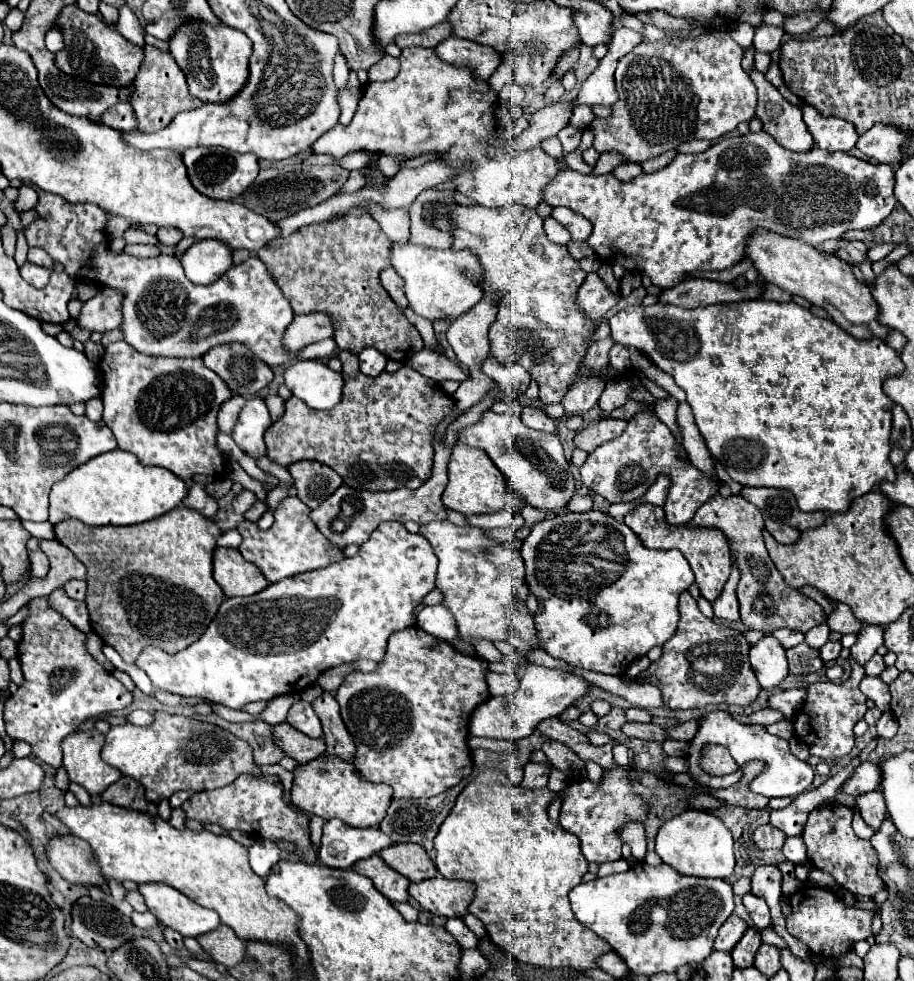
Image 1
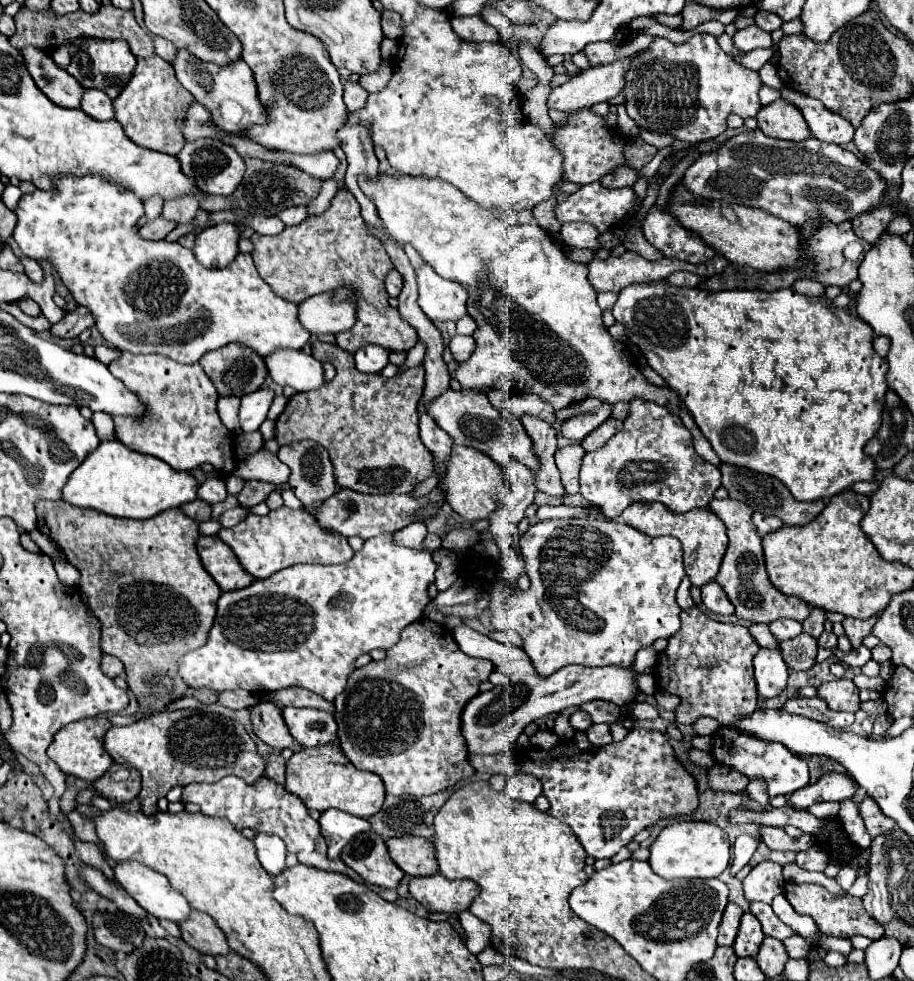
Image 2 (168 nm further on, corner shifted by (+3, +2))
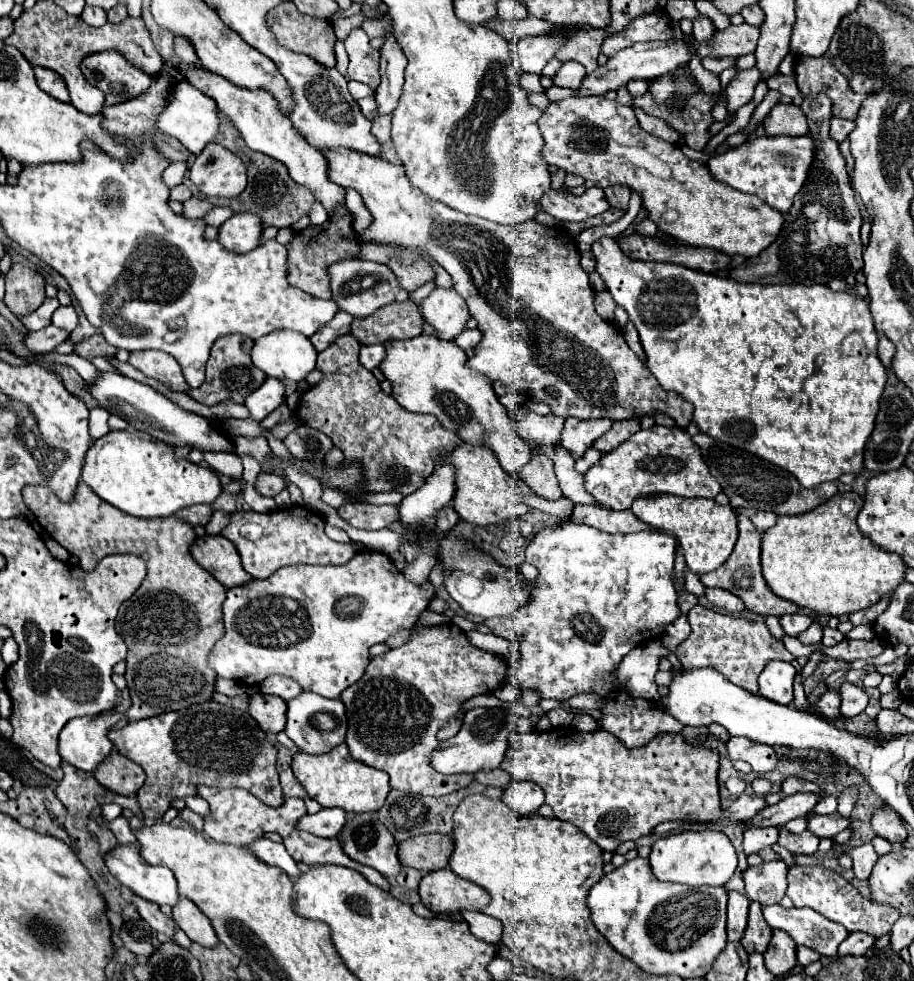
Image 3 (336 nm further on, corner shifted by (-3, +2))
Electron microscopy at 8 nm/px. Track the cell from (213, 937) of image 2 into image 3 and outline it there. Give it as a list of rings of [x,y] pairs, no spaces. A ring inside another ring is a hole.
[[[179,897],[179,901],[175,903],[173,919],[187,933],[187,937],[191,941],[195,941],[199,945],[205,945],[205,947],[215,947],[219,943],[215,939],[215,931],[211,927],[211,921],[187,897]]]

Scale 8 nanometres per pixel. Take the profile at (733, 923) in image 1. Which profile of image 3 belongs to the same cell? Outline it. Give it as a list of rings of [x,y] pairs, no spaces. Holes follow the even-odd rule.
[[[729,891],[729,903],[727,903],[727,935],[729,941],[741,941],[745,927],[747,927],[747,911],[749,911],[749,899],[737,891]]]

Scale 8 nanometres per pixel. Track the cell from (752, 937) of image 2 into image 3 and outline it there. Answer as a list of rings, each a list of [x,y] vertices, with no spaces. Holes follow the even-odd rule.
[[[751,903],[749,907],[749,925],[745,929],[745,935],[741,939],[747,953],[763,953],[771,941],[771,927],[767,925],[761,905]]]

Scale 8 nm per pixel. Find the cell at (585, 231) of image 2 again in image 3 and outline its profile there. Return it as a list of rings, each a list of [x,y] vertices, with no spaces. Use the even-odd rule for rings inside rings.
[[[603,237],[593,243],[595,255],[595,271],[601,275],[607,291],[613,295],[617,305],[623,305],[629,313],[629,321],[639,331],[641,347],[647,355],[647,367],[657,377],[659,385],[667,391],[679,393],[685,401],[689,401],[693,409],[695,425],[733,447],[747,449],[765,461],[771,461],[789,473],[793,473],[799,483],[807,489],[821,485],[823,481],[837,481],[843,473],[859,473],[863,469],[863,445],[875,427],[875,413],[879,411],[879,393],[887,381],[887,371],[877,357],[877,331],[871,321],[871,313],[867,309],[867,301],[853,293],[837,293],[825,285],[759,285],[759,283],[739,283],[729,277],[699,273],[693,269],[685,269],[675,263],[655,263],[655,261],[637,261],[625,255],[617,241],[611,237]]]

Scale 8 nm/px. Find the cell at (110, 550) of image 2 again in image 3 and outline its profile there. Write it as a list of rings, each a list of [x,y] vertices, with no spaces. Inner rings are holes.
[[[79,481],[73,501],[65,503],[57,499],[57,495],[47,489],[47,485],[25,485],[23,501],[31,509],[31,513],[37,517],[41,527],[67,551],[75,553],[79,557],[79,567],[93,569],[97,561],[105,555],[115,553],[135,553],[143,557],[147,563],[147,577],[141,583],[139,591],[121,605],[115,629],[123,637],[127,645],[127,689],[131,695],[133,705],[127,709],[127,717],[131,721],[155,717],[167,711],[179,711],[195,703],[211,701],[215,693],[215,671],[209,667],[207,657],[213,649],[213,645],[223,637],[225,627],[221,619],[221,603],[225,601],[225,587],[203,567],[199,567],[189,547],[195,541],[195,531],[191,525],[179,521],[177,517],[167,519],[137,519],[133,515],[127,515],[113,505],[105,503],[101,497],[97,497],[83,481]]]

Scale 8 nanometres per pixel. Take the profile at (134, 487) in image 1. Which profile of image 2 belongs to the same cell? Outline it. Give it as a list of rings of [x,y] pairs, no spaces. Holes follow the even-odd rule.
[[[117,439],[103,441],[95,451],[91,451],[61,489],[61,499],[75,507],[125,519],[149,519],[165,509],[189,503],[195,497],[197,481],[191,473],[175,471],[161,459],[135,453]]]

